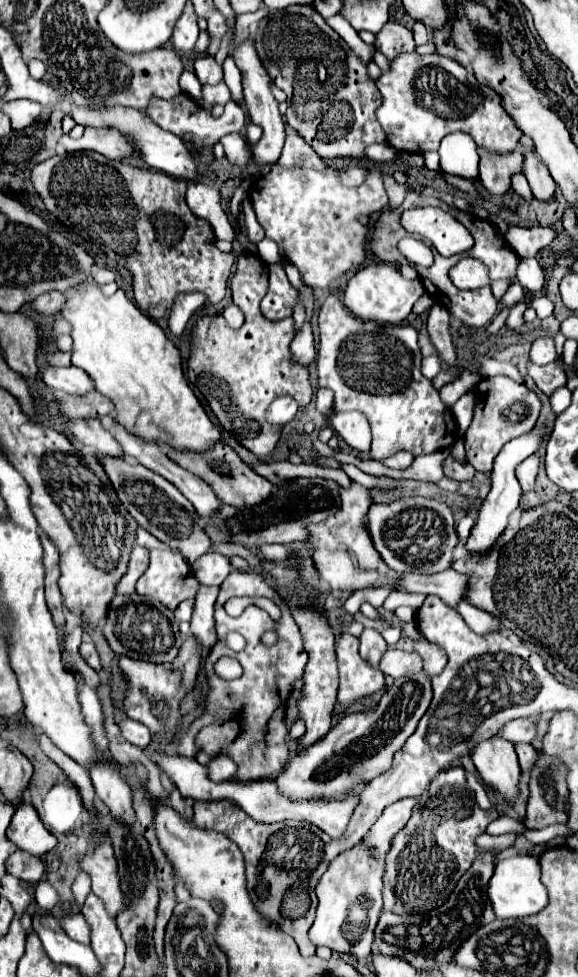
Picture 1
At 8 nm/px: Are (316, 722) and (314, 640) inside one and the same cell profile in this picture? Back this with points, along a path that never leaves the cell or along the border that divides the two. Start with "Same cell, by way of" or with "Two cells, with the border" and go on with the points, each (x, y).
Same cell, by way of (317, 721), (317, 704)

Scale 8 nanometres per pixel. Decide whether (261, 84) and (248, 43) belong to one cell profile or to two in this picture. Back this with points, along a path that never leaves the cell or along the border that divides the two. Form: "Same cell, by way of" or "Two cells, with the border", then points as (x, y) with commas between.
Same cell, by way of (260, 83)

